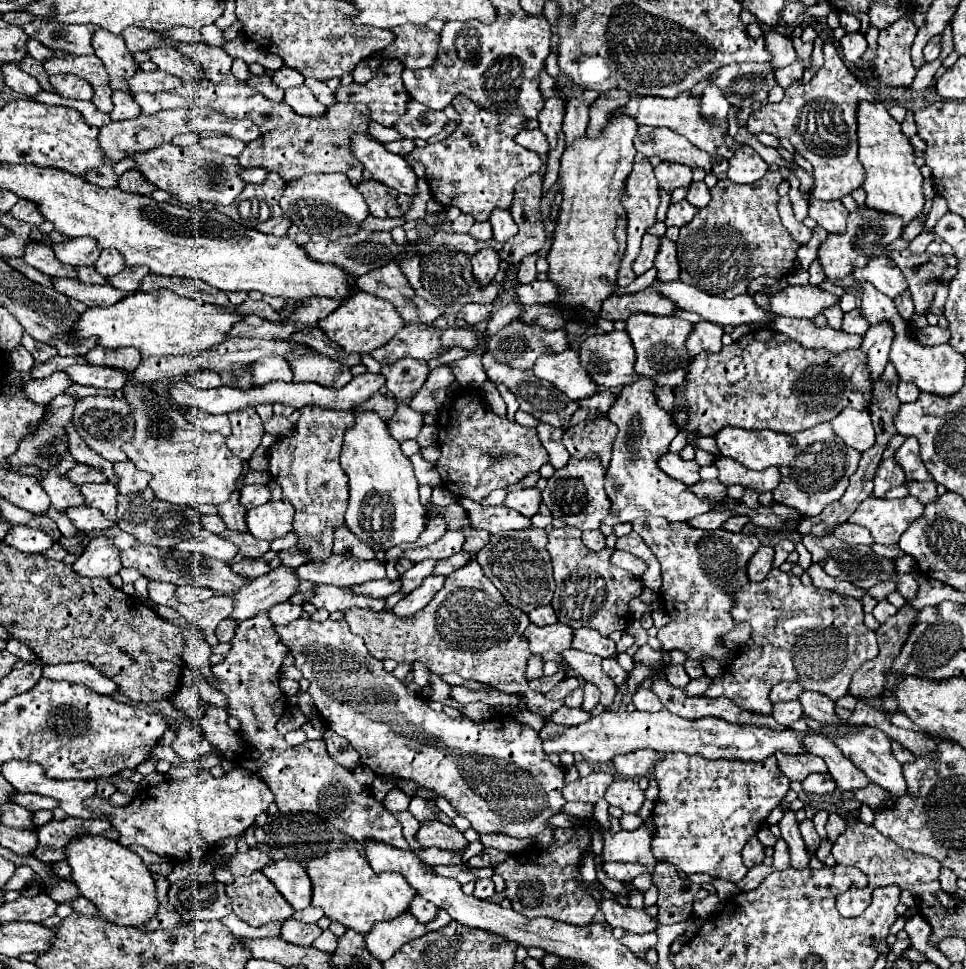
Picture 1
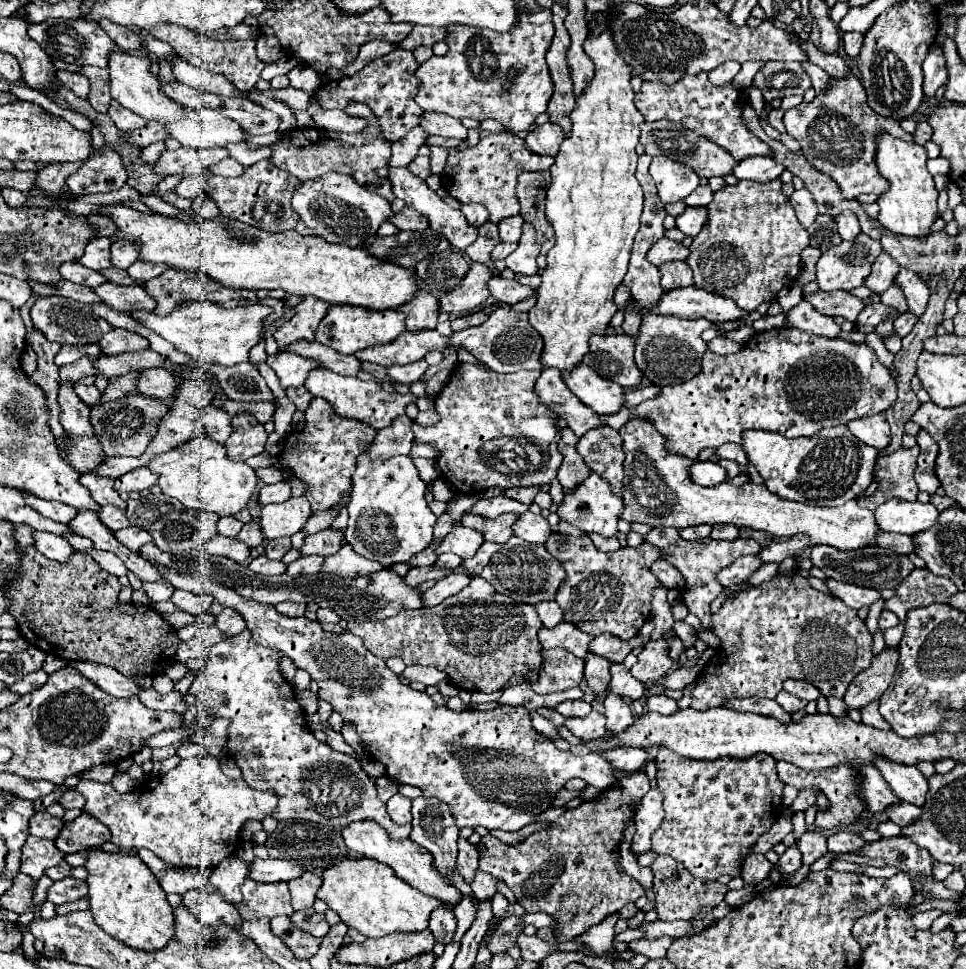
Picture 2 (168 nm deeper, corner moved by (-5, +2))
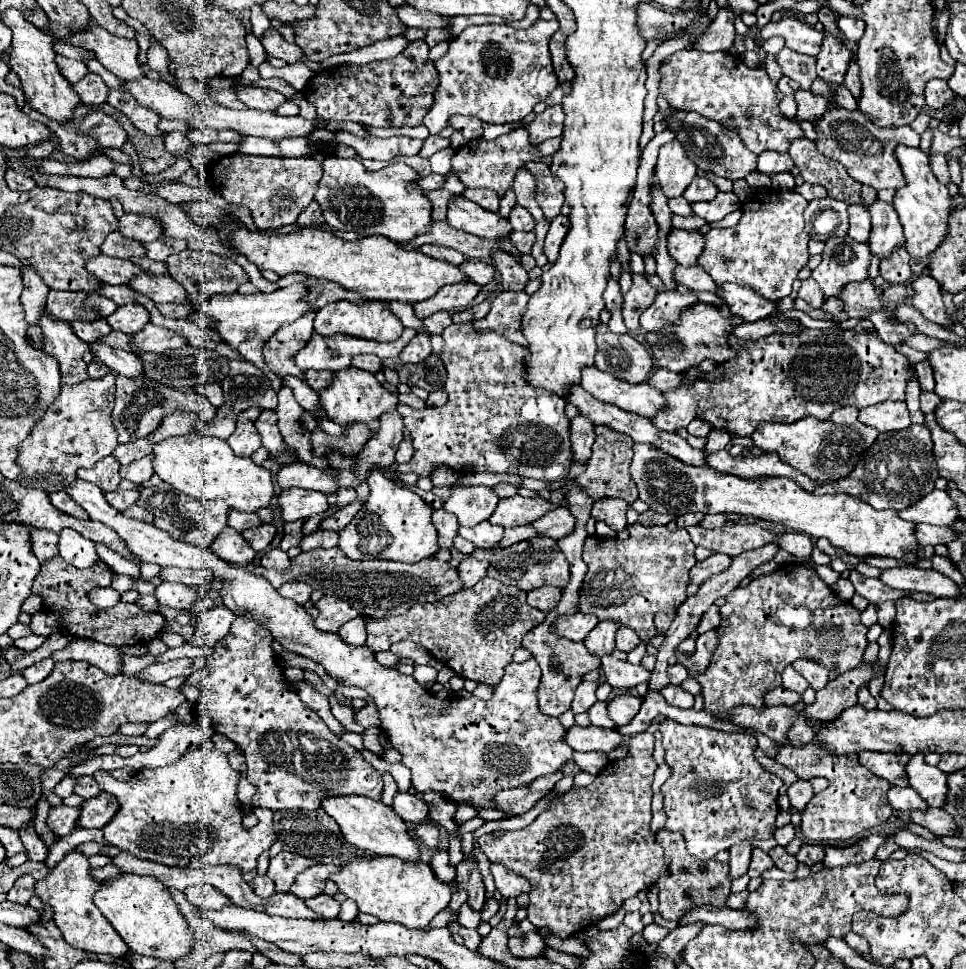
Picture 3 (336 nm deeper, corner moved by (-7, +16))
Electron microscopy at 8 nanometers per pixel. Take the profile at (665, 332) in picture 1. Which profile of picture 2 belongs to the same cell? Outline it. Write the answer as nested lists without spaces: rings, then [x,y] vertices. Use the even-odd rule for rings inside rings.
[[[648,314],[640,326],[640,334],[636,338],[636,366],[640,372],[658,386],[682,384],[700,372],[700,362],[704,352],[708,350],[702,340],[702,332],[710,328],[706,318],[676,318],[662,314]]]

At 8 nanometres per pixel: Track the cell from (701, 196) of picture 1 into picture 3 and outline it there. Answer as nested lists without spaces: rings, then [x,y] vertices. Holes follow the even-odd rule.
[[[696,176],[696,178],[692,180],[692,184],[690,184],[690,188],[686,188],[684,198],[686,198],[688,202],[714,200],[716,194],[718,194],[718,190],[716,190],[716,186],[714,186],[708,178],[704,178],[704,176]]]

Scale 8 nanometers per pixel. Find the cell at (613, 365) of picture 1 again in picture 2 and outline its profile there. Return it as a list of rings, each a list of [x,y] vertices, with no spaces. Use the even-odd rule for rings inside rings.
[[[626,334],[592,336],[590,350],[582,362],[622,388],[638,388],[642,384],[642,374],[634,364],[634,340]]]

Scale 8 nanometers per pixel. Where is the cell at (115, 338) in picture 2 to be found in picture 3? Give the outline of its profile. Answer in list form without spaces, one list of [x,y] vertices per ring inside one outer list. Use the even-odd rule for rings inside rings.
[[[126,304],[126,306],[120,306],[112,316],[108,316],[106,322],[114,330],[118,330],[118,332],[136,334],[150,322],[150,316],[148,316],[144,306],[140,306],[140,304]]]

